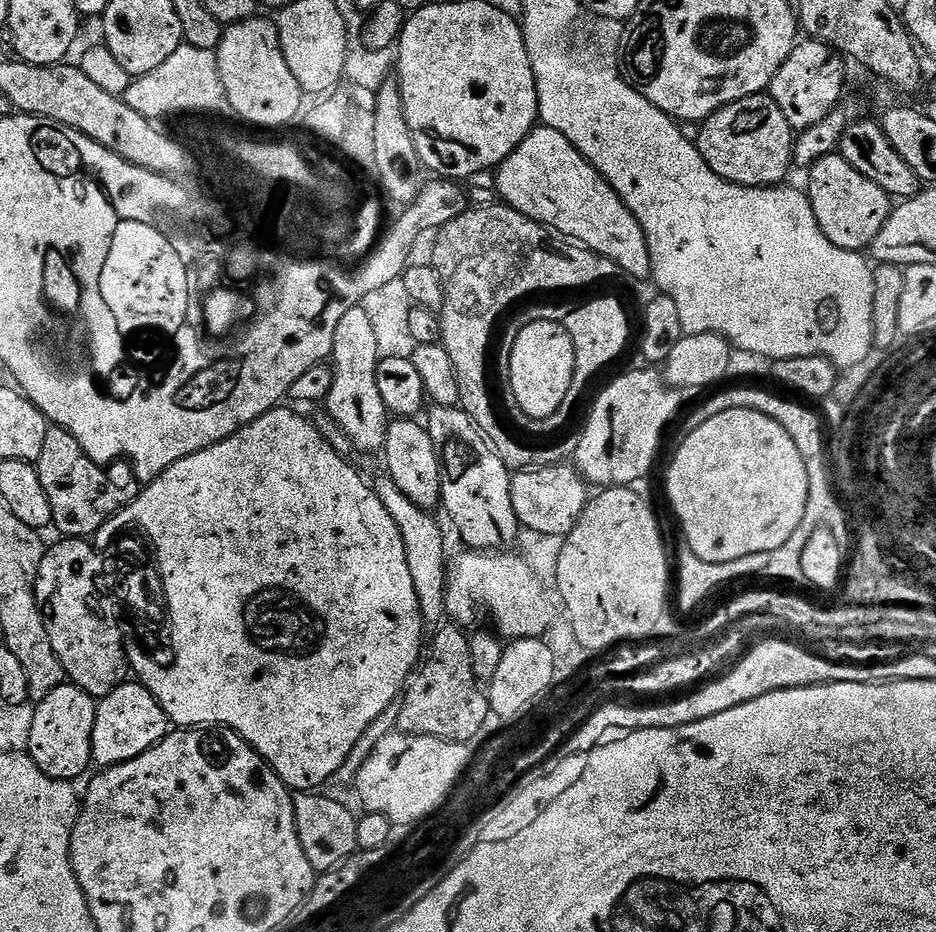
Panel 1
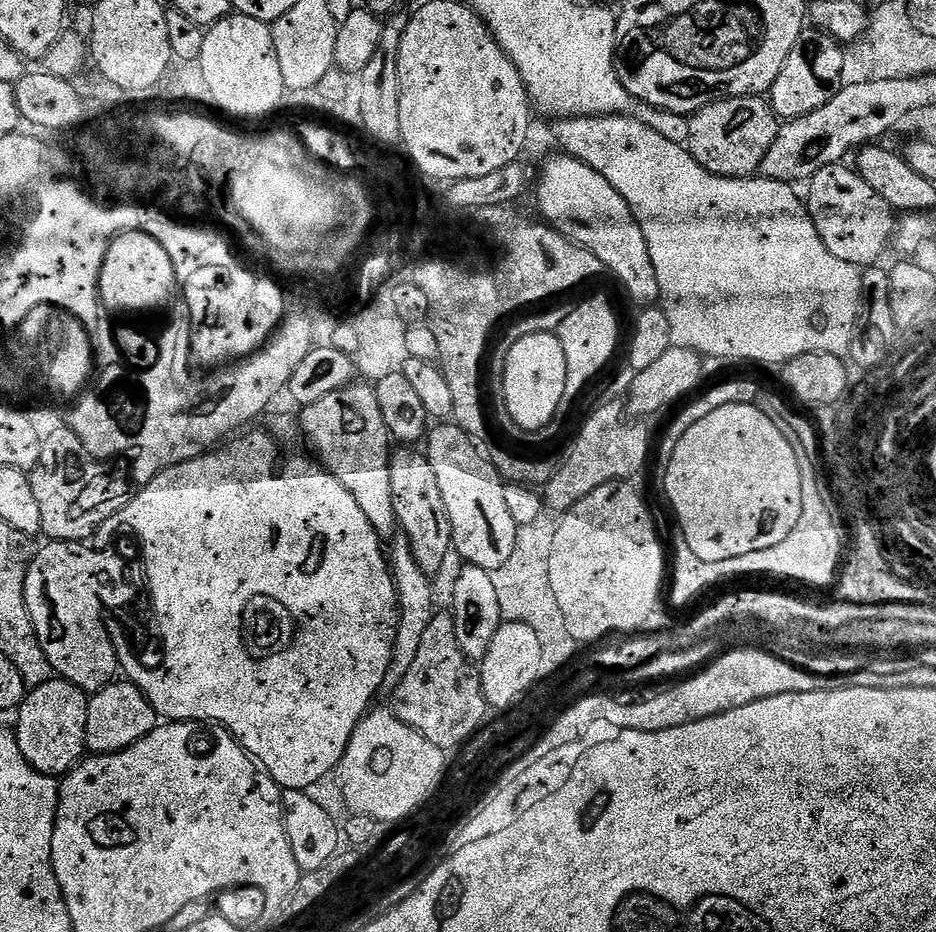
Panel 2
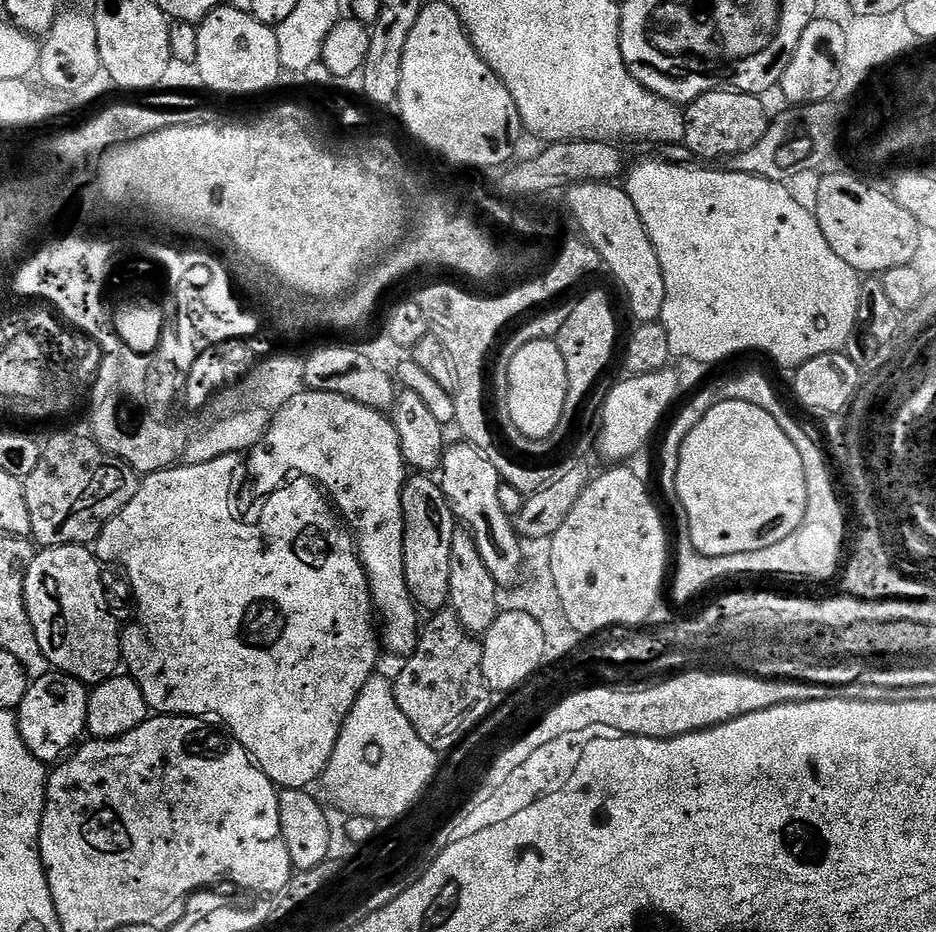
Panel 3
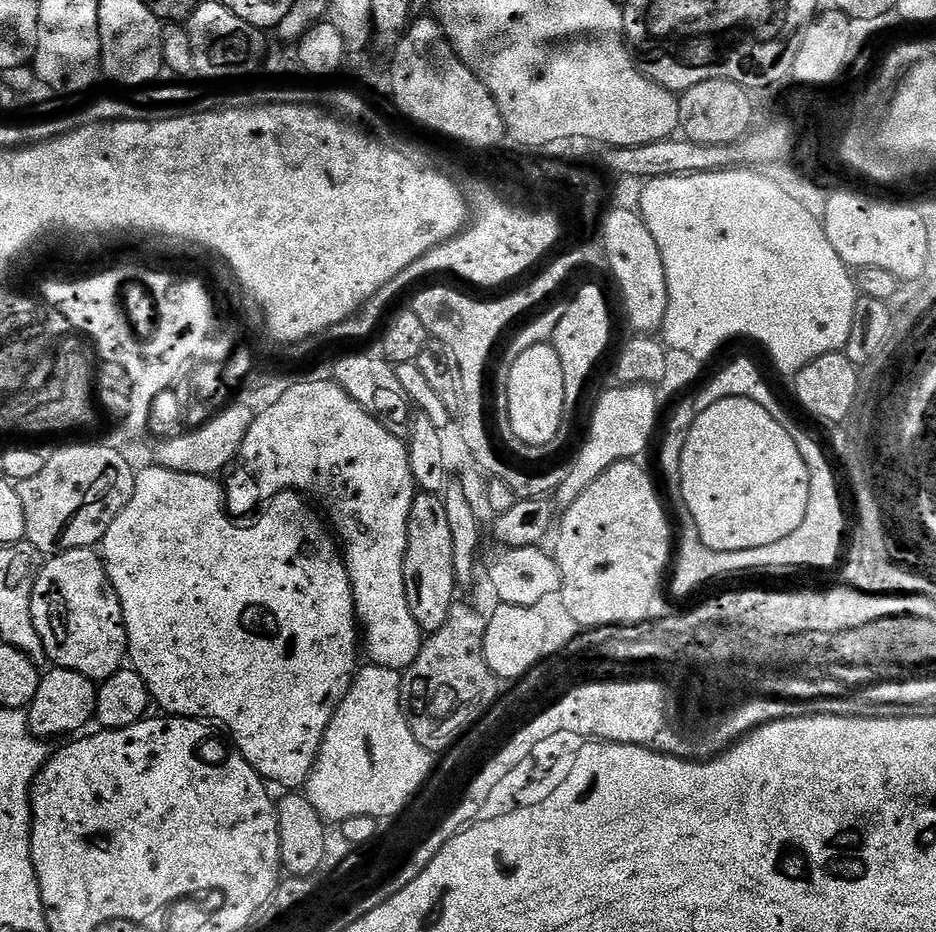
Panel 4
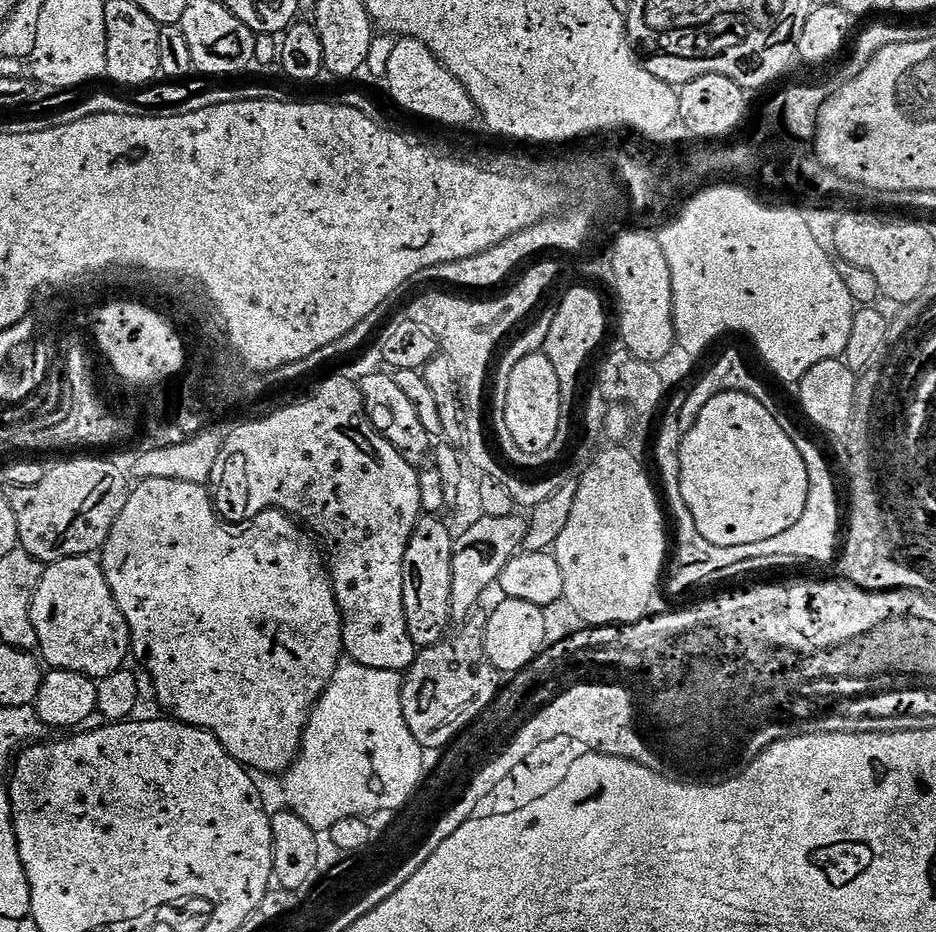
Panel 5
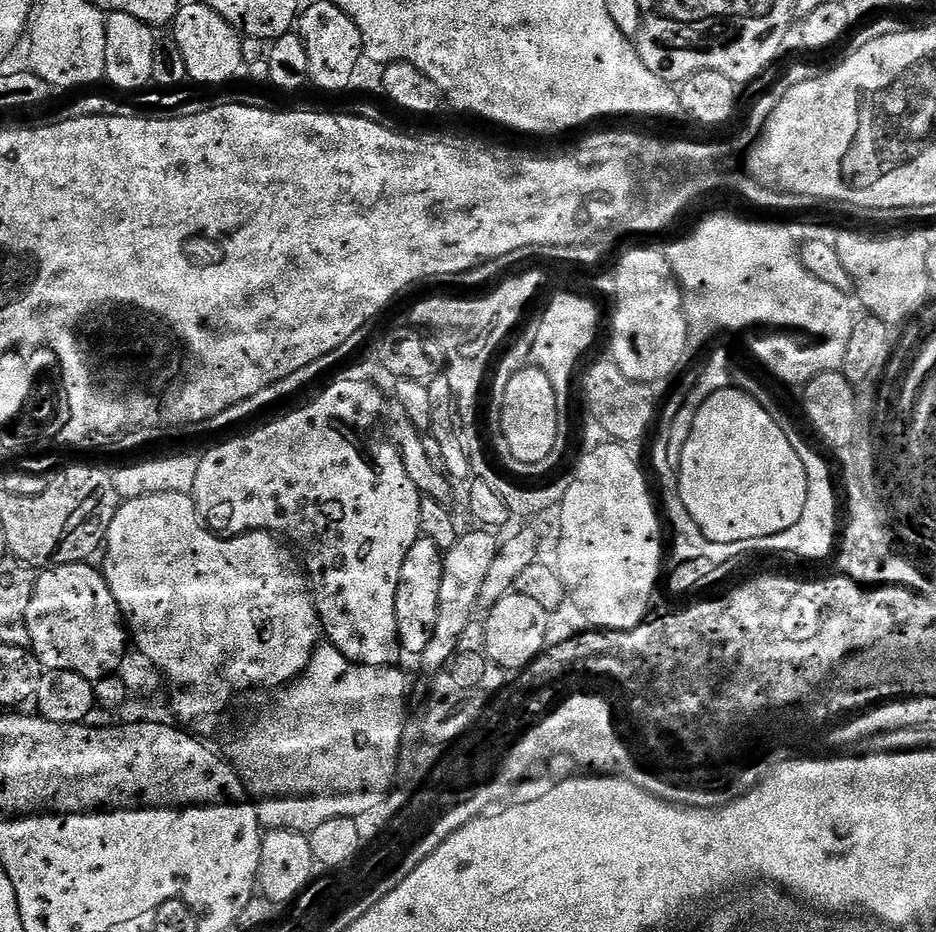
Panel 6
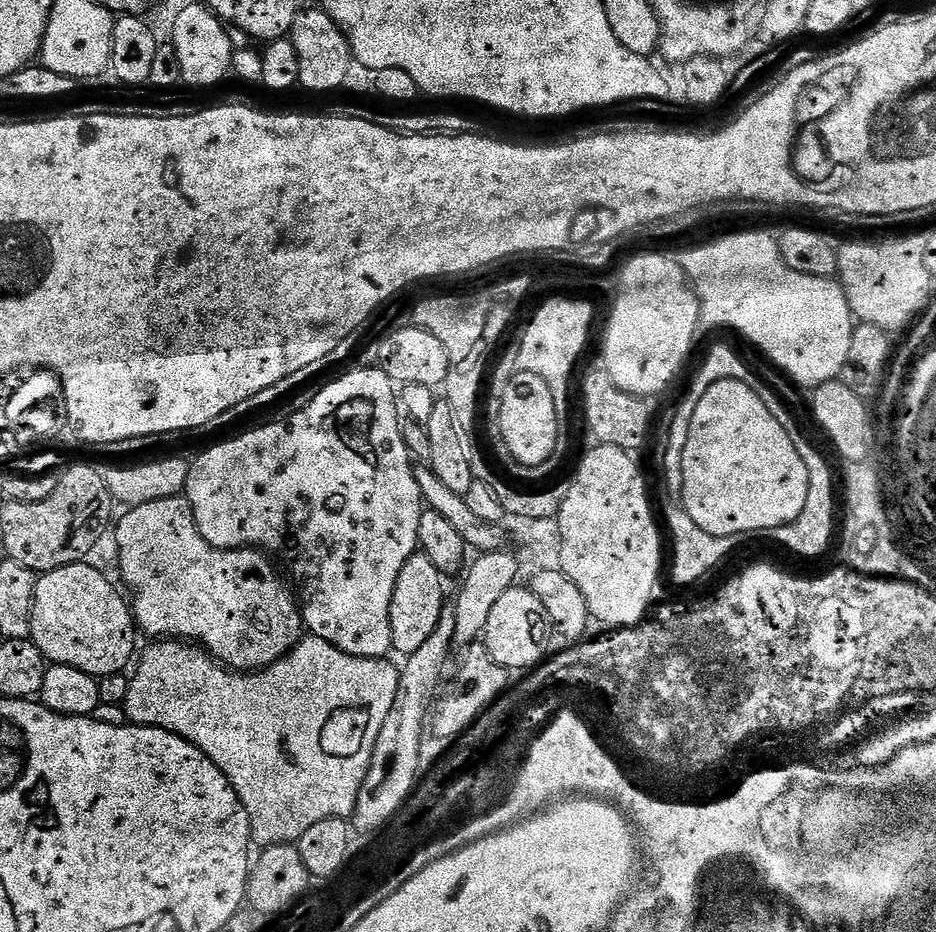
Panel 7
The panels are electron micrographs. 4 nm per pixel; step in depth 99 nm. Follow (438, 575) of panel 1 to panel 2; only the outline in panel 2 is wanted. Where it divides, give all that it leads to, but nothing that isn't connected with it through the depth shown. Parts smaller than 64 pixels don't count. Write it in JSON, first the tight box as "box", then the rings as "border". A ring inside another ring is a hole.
{"box":[384,536,436,688],"border":[[[400,536],[393,552],[391,549],[390,566],[396,579],[397,595],[400,597],[401,620],[400,630],[396,635],[394,658],[384,685],[388,688],[395,688],[409,673],[411,666],[414,666],[415,659],[418,658],[426,630],[429,629],[430,622],[435,616],[436,606],[434,606],[434,588],[430,582],[431,577],[420,567],[407,537]]]}

